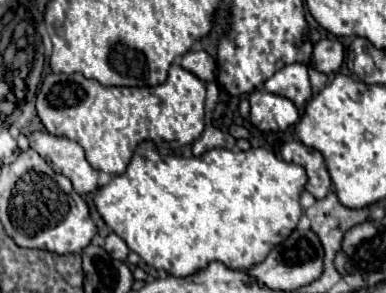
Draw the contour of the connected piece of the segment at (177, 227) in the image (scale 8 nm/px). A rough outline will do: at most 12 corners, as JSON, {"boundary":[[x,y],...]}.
{"boundary":[[271,150],[157,156],[95,206],[149,266],[257,266],[303,214]]}

